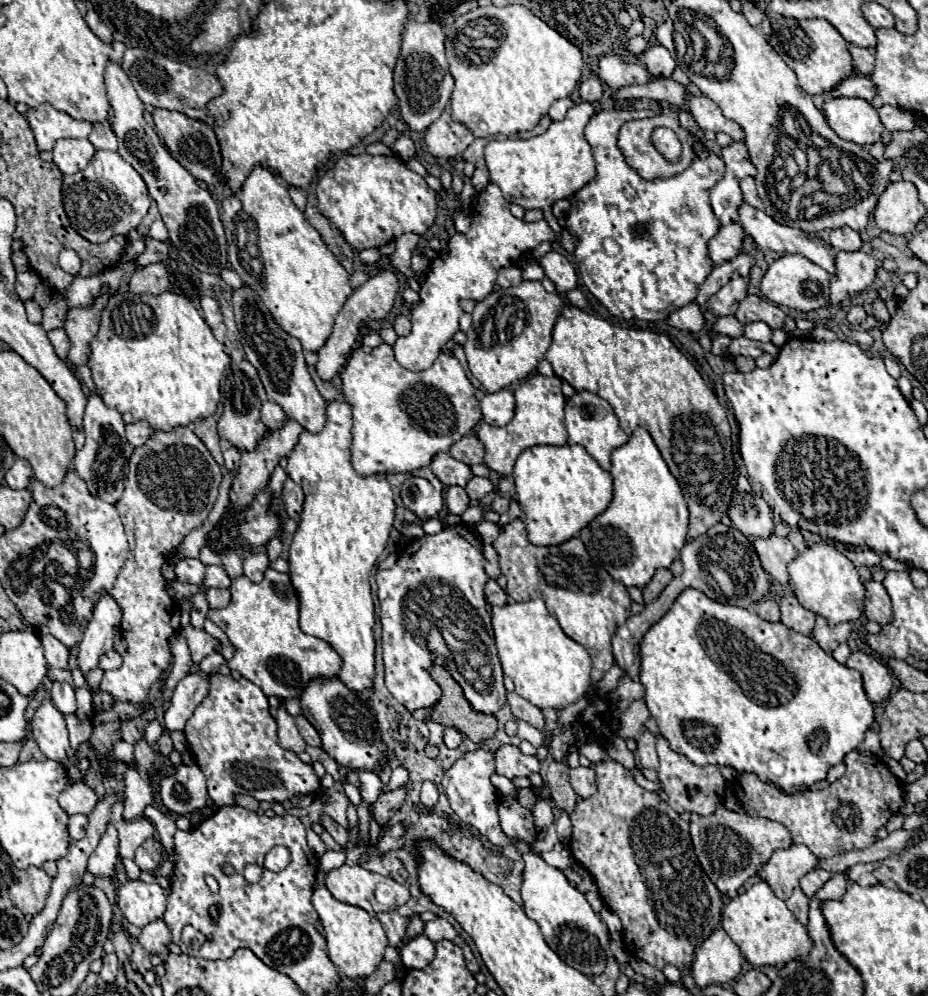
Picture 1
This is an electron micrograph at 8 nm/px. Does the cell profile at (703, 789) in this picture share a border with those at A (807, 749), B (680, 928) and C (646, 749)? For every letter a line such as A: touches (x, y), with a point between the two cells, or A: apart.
A: touches (685, 756)
B: touches (672, 808)
C: touches (657, 753)

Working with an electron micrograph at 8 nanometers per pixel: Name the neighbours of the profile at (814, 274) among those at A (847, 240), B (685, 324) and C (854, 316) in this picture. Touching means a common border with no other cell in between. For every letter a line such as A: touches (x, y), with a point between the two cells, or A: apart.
A: apart
B: apart
C: apart

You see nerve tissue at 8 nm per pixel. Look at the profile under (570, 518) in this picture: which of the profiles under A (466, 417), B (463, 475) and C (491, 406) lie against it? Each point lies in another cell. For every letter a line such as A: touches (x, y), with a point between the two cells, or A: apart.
A: apart
B: apart
C: apart

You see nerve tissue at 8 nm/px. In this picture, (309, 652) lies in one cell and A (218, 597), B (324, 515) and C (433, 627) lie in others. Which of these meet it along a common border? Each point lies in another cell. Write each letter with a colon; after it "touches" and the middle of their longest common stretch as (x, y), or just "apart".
A: touches (226, 604)
B: touches (310, 634)
C: apart

